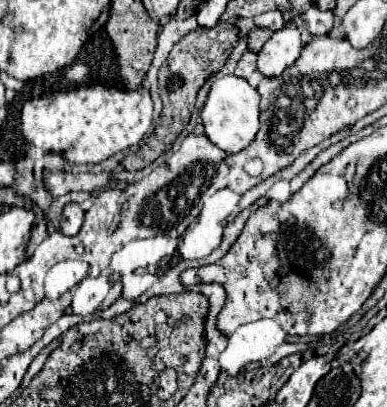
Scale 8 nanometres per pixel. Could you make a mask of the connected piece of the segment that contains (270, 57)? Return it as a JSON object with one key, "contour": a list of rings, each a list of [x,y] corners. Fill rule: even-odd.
{"contour":[[[286,22],[282,30],[276,30],[258,54],[258,72],[264,76],[278,76],[282,70],[296,62],[302,52],[300,30],[294,22]]]}

